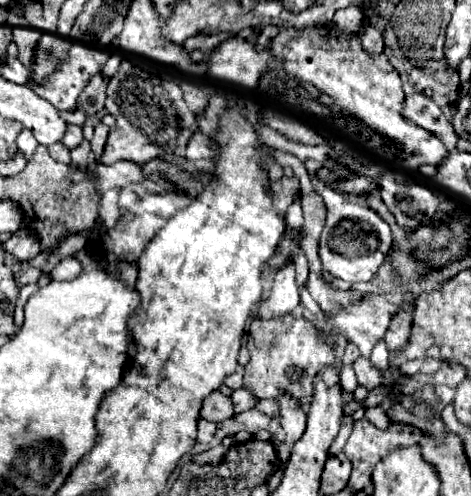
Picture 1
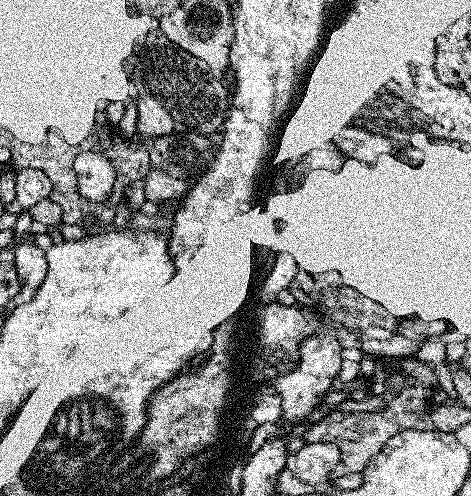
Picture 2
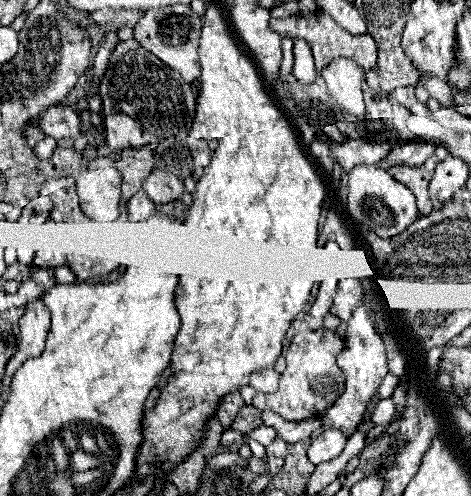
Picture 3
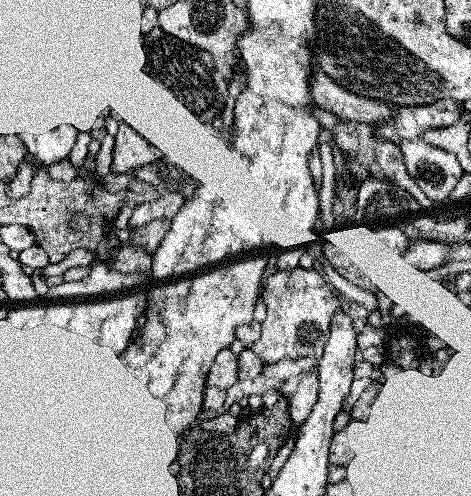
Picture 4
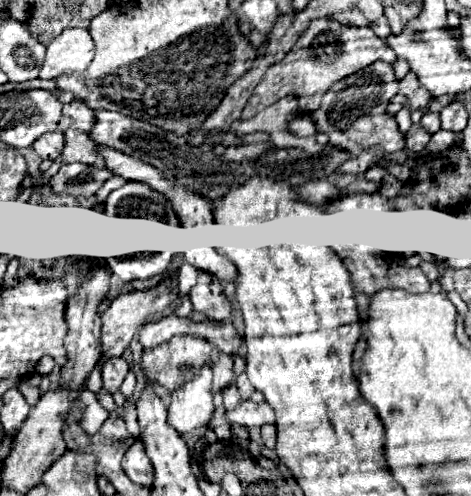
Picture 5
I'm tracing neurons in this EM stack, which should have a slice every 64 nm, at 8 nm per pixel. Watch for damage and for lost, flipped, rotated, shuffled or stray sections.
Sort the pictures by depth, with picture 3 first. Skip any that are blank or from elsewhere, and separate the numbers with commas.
3, 2, 4, 1, 5

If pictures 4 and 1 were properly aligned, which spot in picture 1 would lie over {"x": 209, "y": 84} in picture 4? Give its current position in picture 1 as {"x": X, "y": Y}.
{"x": 178, "y": 113}

